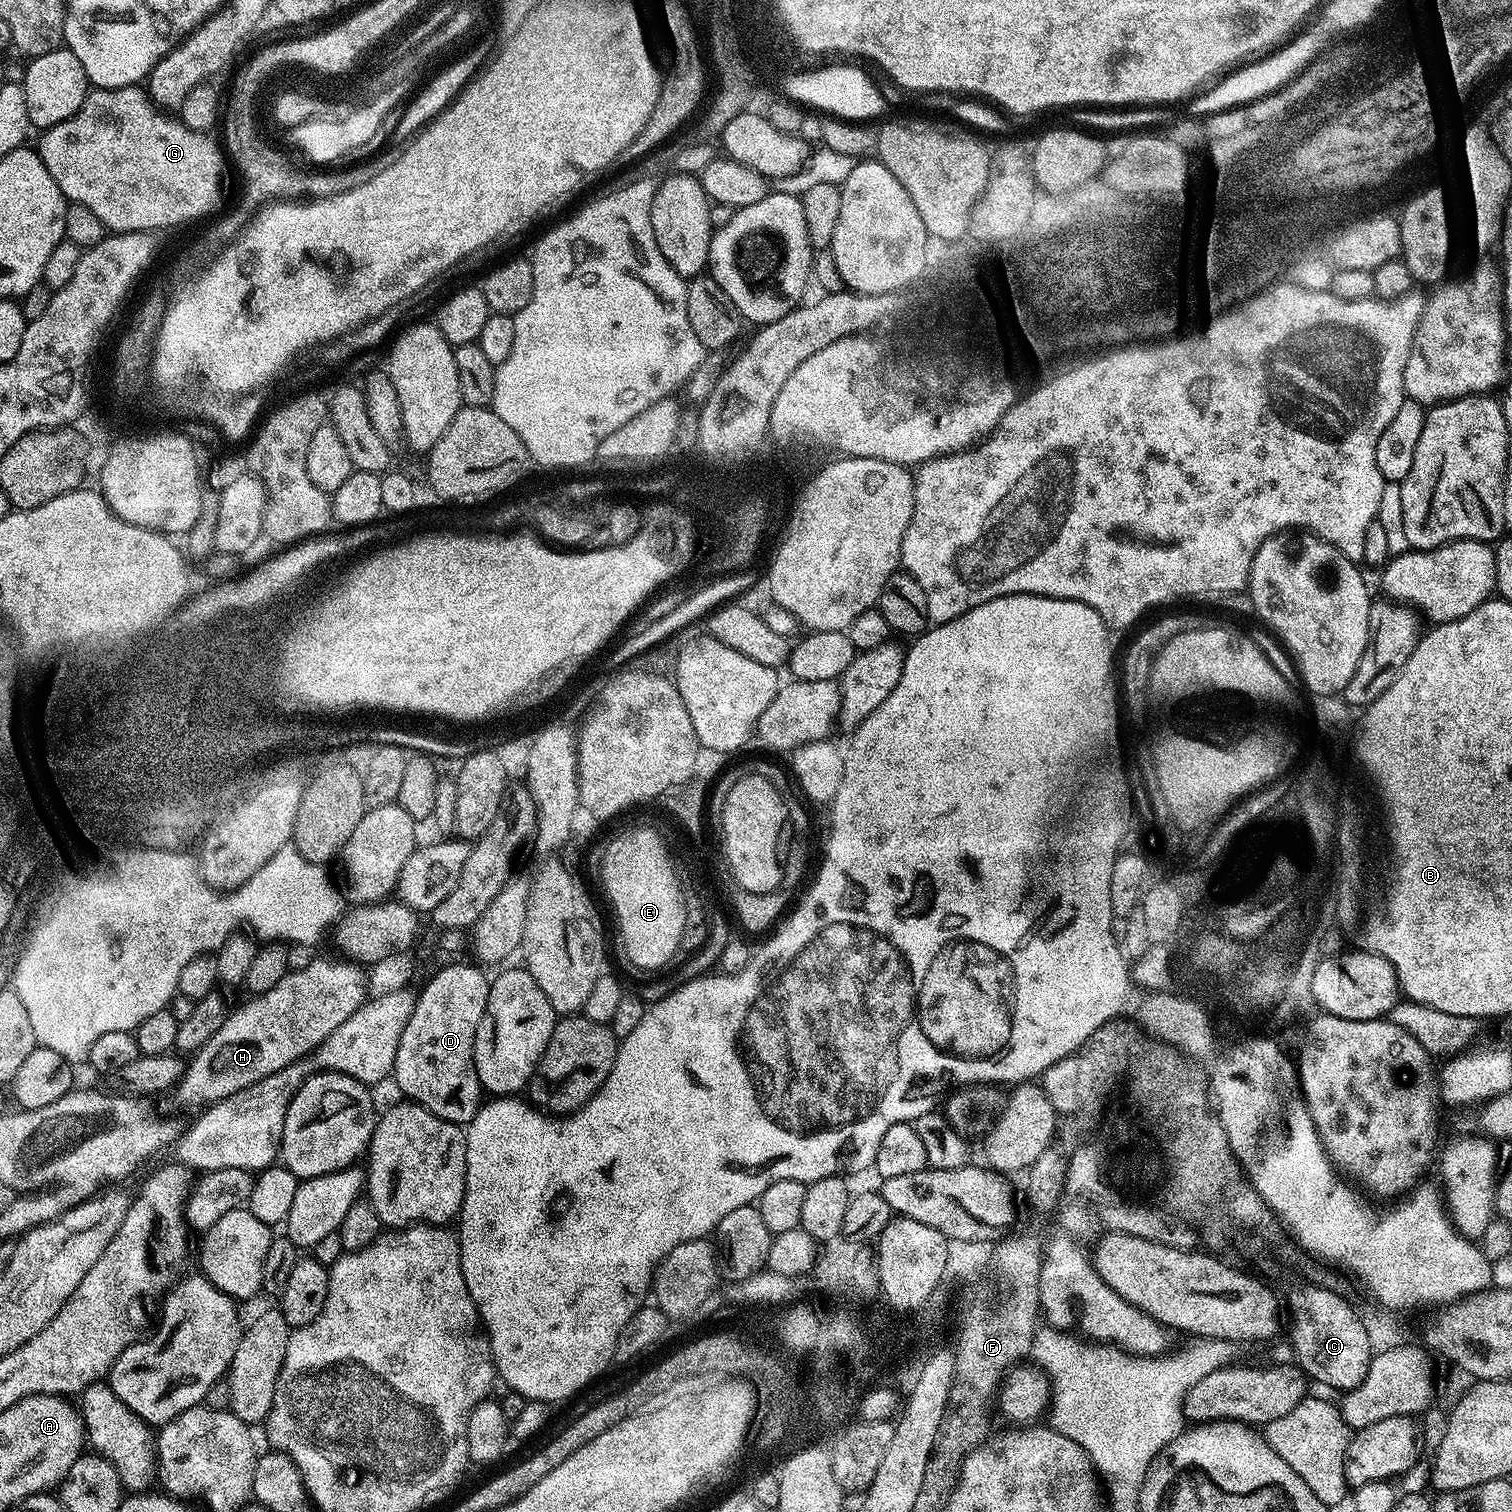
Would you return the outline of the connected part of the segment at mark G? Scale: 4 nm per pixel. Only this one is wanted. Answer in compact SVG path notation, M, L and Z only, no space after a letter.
M143 87L92 88L78 112L75 112L70 118L66 118L62 122L58 122L53 128L47 129L41 136L44 137L41 138L40 144L38 143L40 157L46 166L46 170L50 170L50 178L54 178L54 182L58 182L65 200L86 206L86 210L91 210L94 214L98 214L98 218L102 218L104 227L109 233L155 233L156 228L176 228L179 224L188 224L191 220L200 220L203 216L210 215L215 210L216 203L220 200L220 175L224 172L224 162L226 164L226 156L221 145L219 143L216 145L207 131L191 129L181 119L154 104L149 97L149 93Z

